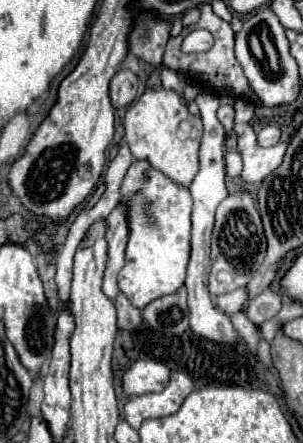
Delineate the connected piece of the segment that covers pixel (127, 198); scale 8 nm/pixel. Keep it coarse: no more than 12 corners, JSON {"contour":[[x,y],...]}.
{"contour":[[135,159],[119,203],[131,305],[185,281],[191,195]]}

